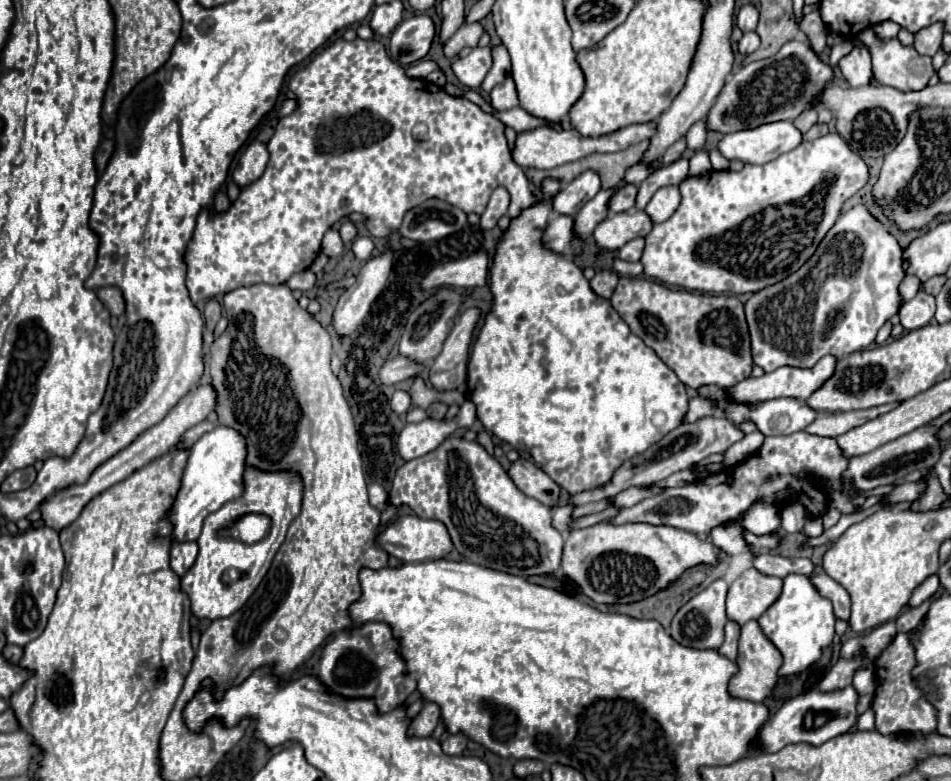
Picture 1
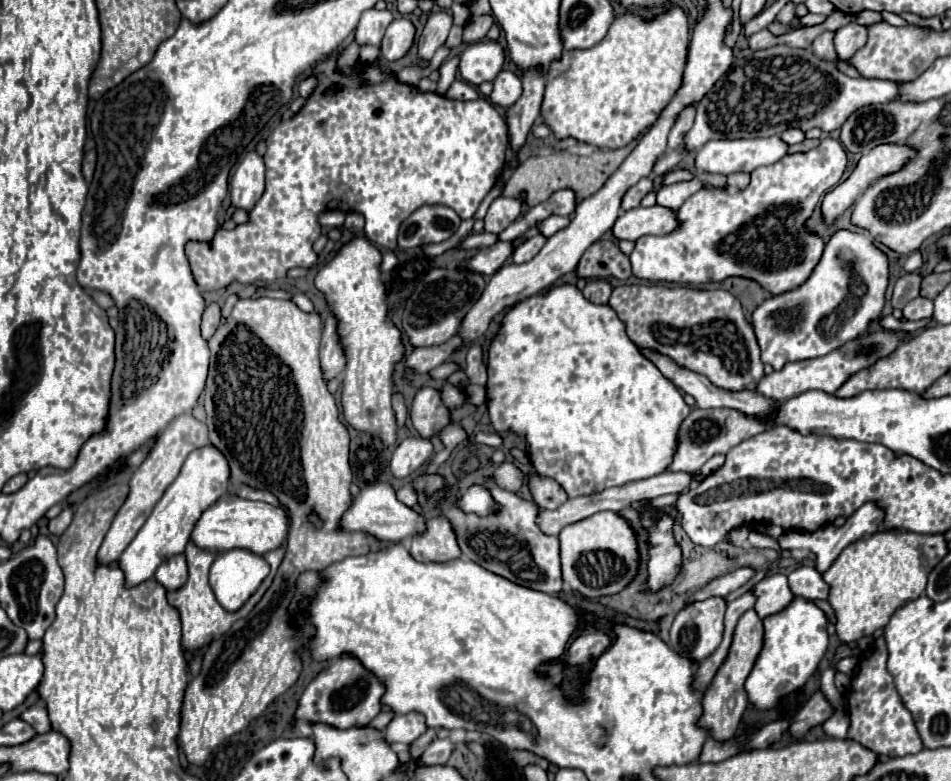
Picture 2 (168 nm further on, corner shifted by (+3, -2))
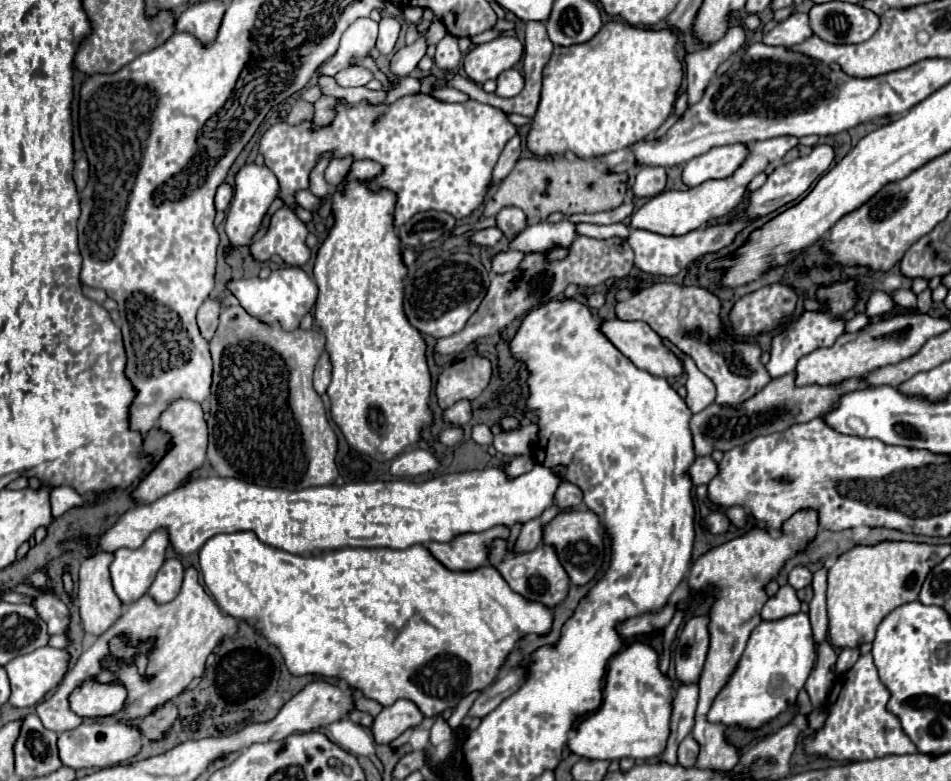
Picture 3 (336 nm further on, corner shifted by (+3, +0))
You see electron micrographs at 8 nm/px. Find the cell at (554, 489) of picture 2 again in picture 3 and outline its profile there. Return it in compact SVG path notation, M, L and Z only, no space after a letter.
M562 482L554 494L554 502L560 508L576 508L582 504L582 492L578 486L574 486L570 482Z

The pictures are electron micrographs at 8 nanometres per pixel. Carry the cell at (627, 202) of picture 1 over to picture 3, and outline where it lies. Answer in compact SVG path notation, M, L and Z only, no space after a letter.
M642 166L636 172L636 182L632 186L632 192L638 200L652 198L660 194L666 186L666 170L660 166Z

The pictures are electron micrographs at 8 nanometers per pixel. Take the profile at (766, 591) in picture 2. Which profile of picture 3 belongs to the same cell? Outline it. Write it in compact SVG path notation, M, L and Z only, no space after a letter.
M784 584L780 586L778 594L764 604L760 616L762 620L778 620L796 612L800 612L800 600L796 596L796 590L790 584Z

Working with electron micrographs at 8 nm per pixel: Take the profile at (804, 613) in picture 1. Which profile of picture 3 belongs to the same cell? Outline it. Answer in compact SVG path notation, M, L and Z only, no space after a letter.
M804 612L790 614L780 620L762 620L742 654L742 660L730 682L714 700L708 720L726 726L738 724L742 728L760 728L764 722L776 718L786 710L804 688L804 682L816 662L816 642L812 636L810 618Z

